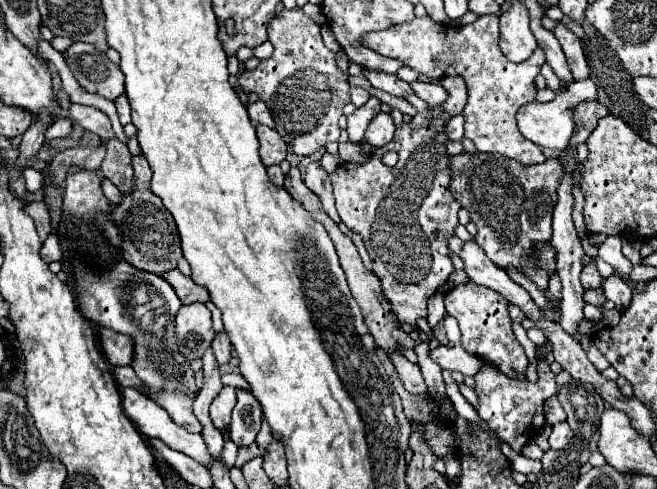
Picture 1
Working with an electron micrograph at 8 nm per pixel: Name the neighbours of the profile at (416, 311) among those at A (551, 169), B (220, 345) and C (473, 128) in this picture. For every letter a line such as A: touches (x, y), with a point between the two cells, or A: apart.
A: touches (450, 183)
B: apart
C: touches (465, 86)

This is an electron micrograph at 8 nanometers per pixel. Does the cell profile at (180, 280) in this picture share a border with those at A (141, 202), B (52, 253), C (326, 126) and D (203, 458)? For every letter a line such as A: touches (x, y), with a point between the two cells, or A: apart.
A: touches (168, 270)
B: apart
C: apart
D: apart

